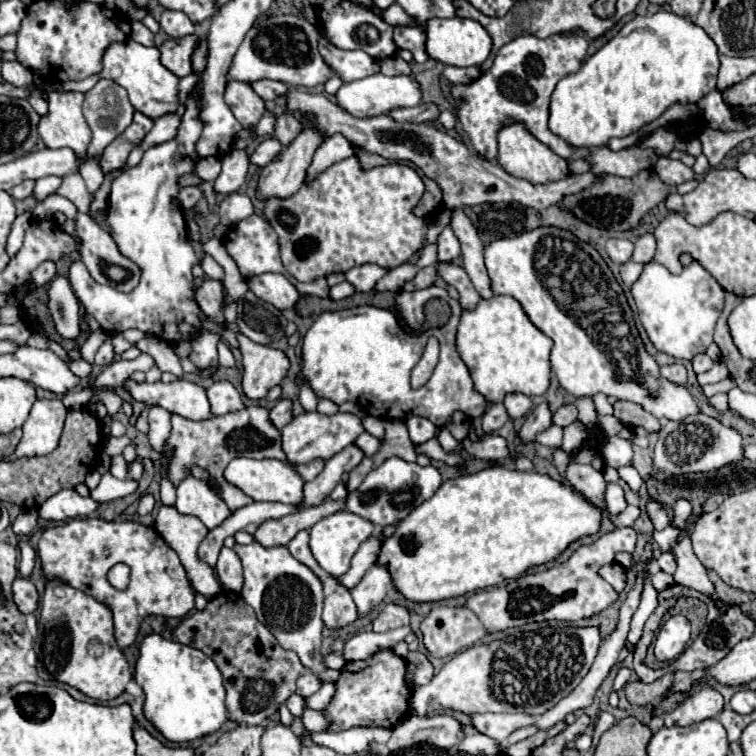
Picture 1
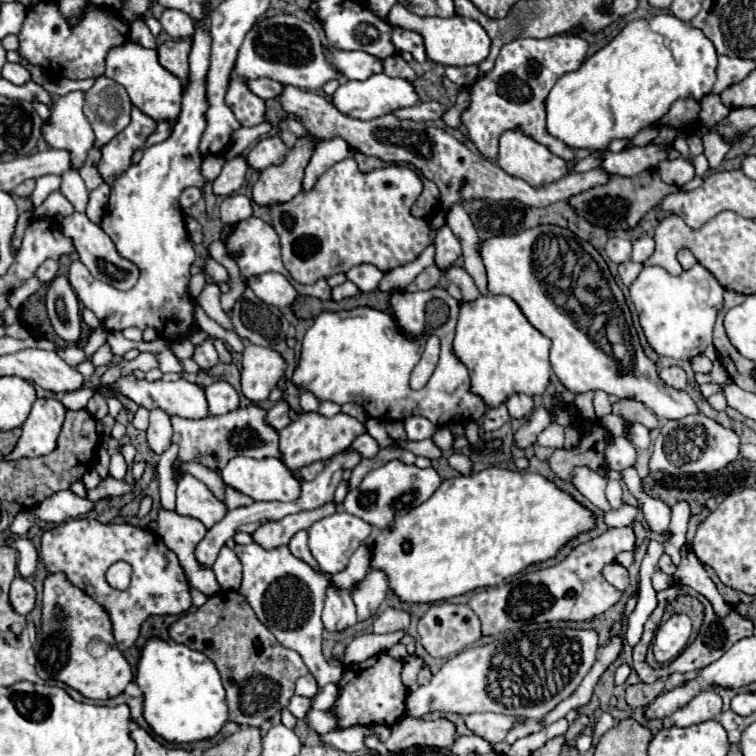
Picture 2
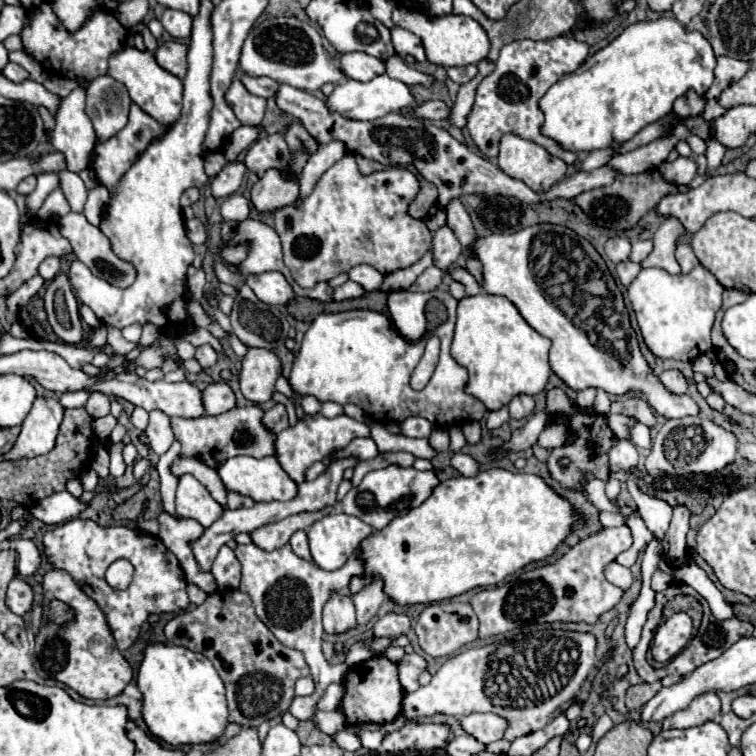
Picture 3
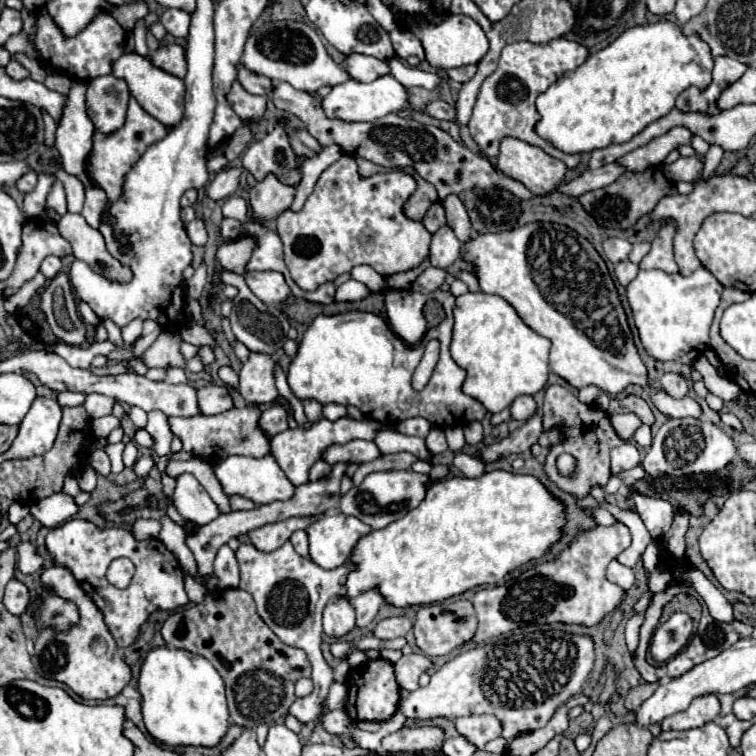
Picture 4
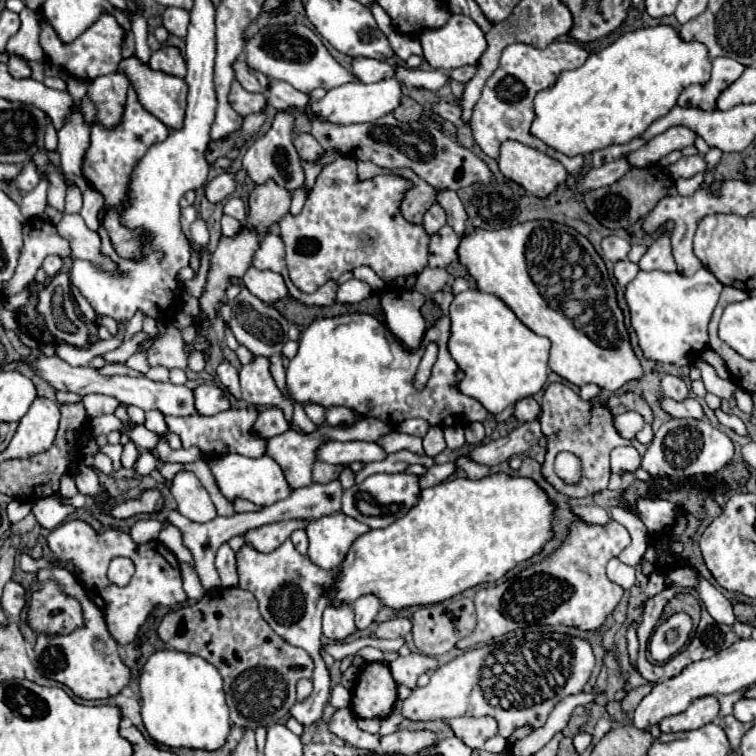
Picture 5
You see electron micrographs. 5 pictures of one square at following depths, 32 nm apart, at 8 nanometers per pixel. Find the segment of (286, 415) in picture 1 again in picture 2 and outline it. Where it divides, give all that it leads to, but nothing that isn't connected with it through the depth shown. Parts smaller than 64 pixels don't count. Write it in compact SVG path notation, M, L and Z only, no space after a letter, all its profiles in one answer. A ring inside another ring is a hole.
M280 400L276 402L270 410L268 410L268 416L266 416L268 424L276 430L282 430L284 426L290 424L290 404L286 400Z

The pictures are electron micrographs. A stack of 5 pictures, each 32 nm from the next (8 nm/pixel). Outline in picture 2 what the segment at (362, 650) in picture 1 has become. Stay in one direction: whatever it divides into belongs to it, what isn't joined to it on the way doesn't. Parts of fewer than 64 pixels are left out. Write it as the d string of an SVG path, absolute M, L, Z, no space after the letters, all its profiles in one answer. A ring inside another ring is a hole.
M404 630L388 632L388 634L374 634L374 632L360 634L360 636L356 636L356 638L346 646L344 664L364 662L366 658L374 656L376 652L384 652L384 650L388 650L390 646L398 644L398 642L402 640L404 634L406 634Z

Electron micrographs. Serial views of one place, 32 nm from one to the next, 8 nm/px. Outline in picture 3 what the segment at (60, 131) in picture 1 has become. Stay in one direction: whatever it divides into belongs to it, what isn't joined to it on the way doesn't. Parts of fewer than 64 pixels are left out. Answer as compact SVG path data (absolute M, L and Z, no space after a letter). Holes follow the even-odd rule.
M82 88L62 98L54 112L56 126L48 132L48 142L68 156L68 170L72 172L88 166L88 156L96 144L92 122L84 114L84 98L86 92Z

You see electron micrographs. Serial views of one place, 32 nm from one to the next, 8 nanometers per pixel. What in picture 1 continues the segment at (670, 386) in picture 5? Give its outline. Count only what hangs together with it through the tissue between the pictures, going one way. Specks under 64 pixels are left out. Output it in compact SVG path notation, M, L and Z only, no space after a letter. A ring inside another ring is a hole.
M670 364L670 366L662 366L660 368L662 376L676 382L676 384L686 384L686 368L682 364Z

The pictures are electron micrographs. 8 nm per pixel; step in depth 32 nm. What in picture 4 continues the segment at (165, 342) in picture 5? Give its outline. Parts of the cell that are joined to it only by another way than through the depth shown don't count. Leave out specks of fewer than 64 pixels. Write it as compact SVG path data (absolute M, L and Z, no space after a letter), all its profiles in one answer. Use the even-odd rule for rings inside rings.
M166 328L158 340L142 354L142 362L148 368L164 368L176 366L184 368L184 358L180 354L180 332L174 328Z

